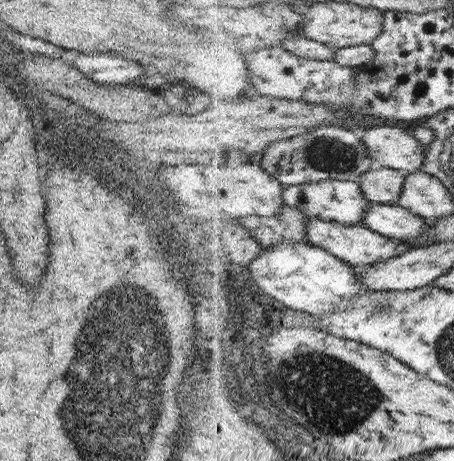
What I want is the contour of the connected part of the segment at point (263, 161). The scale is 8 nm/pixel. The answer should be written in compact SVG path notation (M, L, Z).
M338 125L314 127L300 136L276 141L256 159L268 174L286 186L328 179L360 182L368 171L379 166L372 156L368 156L368 146L356 132Z

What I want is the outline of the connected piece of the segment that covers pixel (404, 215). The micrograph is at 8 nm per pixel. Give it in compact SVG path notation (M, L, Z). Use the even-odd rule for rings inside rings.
M370 203L364 225L392 239L408 240L422 235L430 226L430 220L410 212L399 204Z

